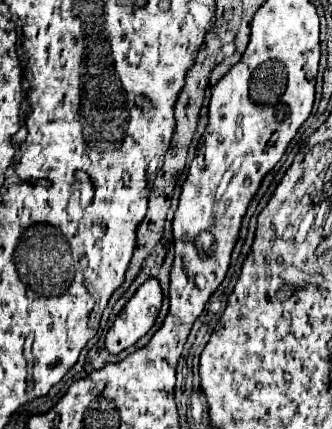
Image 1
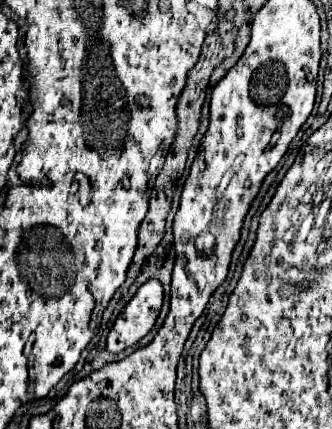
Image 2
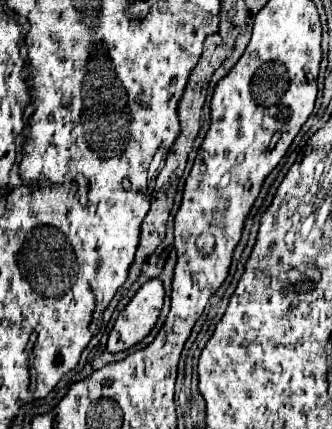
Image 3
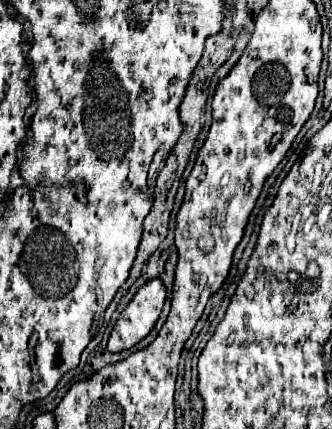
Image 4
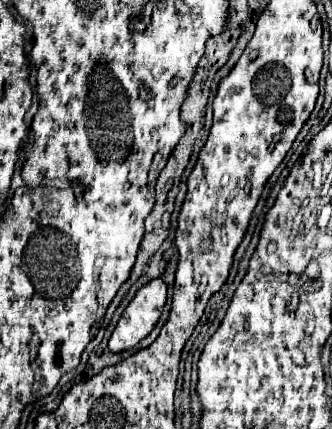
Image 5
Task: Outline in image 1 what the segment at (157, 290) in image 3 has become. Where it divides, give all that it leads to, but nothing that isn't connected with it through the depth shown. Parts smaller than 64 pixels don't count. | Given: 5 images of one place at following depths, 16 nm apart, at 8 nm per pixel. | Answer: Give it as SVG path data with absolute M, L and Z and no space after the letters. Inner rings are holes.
M150 278L136 290L124 310L116 316L106 336L106 350L110 354L120 354L122 350L134 346L154 326L160 306L162 286L156 278Z

